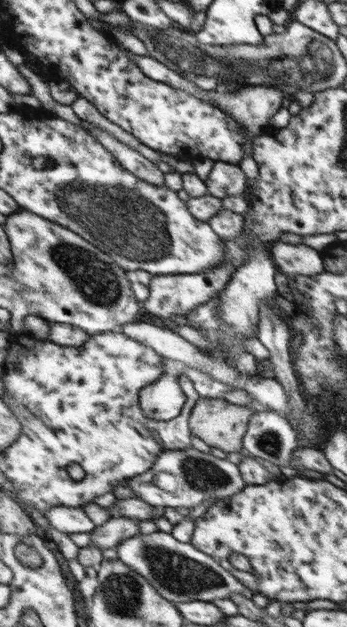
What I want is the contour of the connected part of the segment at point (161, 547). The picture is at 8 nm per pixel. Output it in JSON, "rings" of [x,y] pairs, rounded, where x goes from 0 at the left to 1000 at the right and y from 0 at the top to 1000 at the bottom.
{"rings":[[[447,847],[357,860],[334,874],[337,890],[357,895],[380,909],[432,925],[455,947],[499,962],[579,957],[608,960],[622,954],[660,954],[669,946],[729,951],[660,909],[640,906],[608,887],[565,877],[548,866],[519,864],[493,852]]]}

